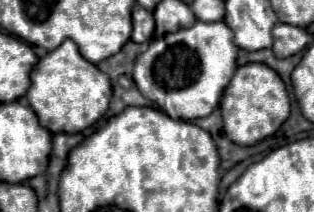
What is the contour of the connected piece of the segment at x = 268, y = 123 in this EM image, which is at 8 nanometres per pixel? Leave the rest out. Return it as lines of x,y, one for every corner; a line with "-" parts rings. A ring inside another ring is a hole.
245,64
237,68
223,94
219,108
227,138
239,146
253,146
259,140
275,134
279,126
289,118
291,110
283,80
275,70
265,64

